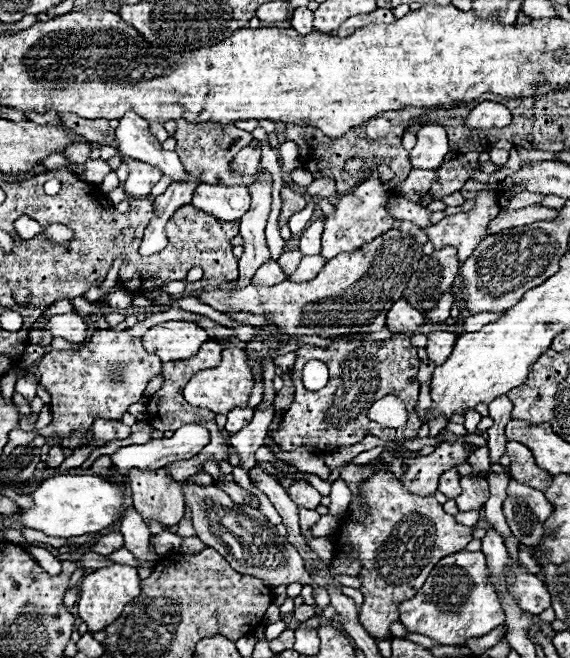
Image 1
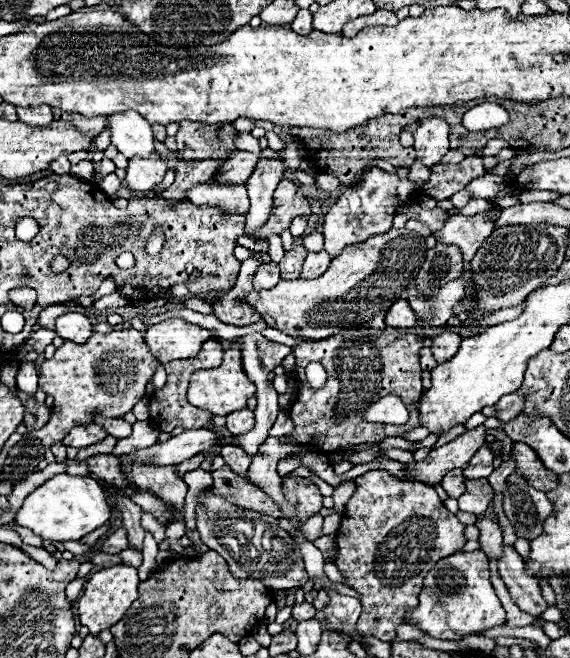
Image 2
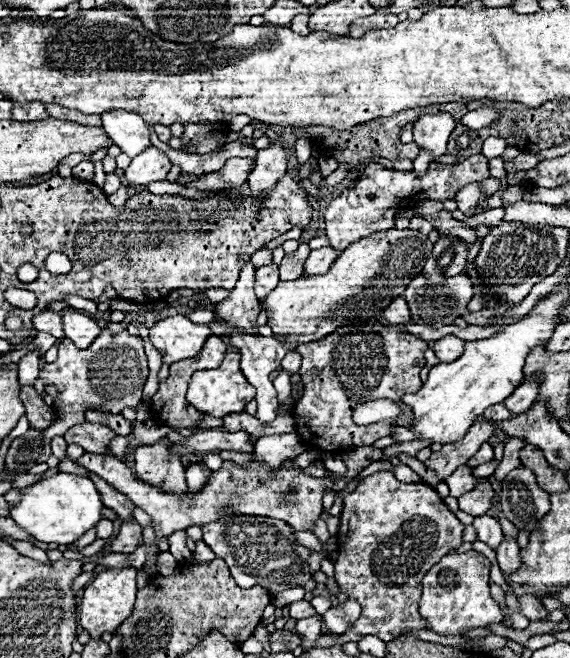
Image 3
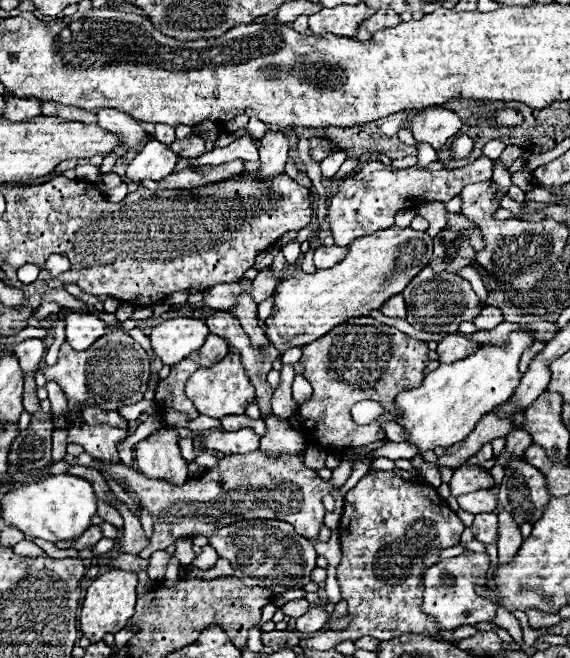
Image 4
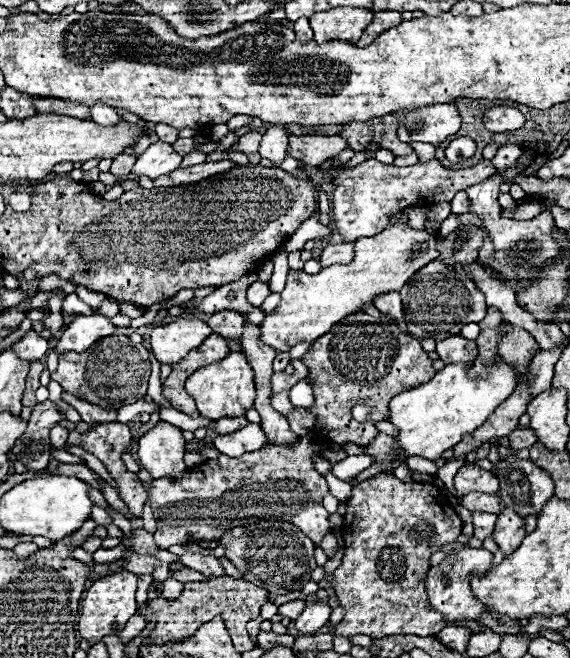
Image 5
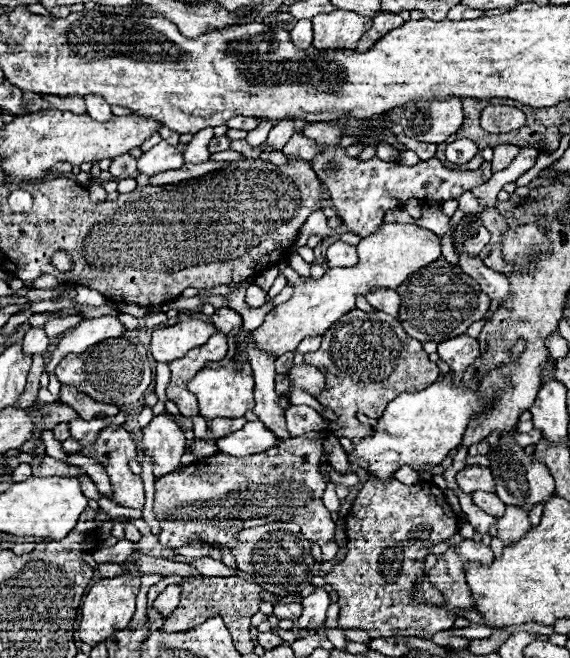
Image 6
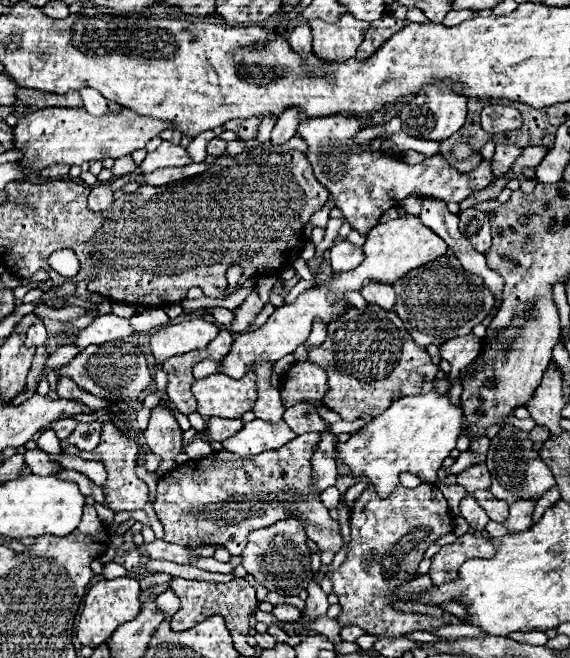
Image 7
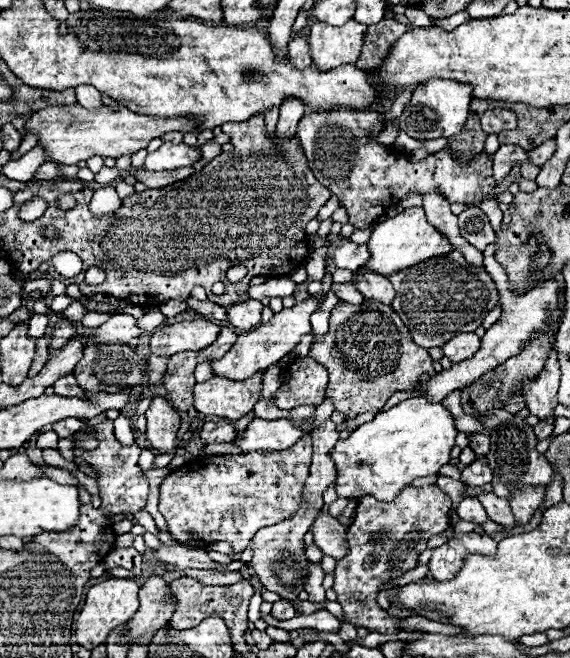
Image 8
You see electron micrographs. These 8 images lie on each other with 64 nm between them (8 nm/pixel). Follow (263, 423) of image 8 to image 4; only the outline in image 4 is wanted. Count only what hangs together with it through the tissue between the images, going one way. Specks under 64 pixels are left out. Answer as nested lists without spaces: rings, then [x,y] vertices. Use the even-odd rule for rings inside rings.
[[[242,428],[236,432],[212,432],[204,436],[202,446],[206,450],[224,452],[226,456],[246,454],[260,448],[260,436],[252,428]]]

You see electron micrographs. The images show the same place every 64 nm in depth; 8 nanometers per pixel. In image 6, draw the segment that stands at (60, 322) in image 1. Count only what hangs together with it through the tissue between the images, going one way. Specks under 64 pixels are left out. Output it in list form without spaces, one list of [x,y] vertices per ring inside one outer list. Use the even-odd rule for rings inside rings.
[[[100,316],[100,318],[84,320],[80,326],[66,332],[66,336],[62,338],[62,342],[58,344],[50,362],[46,365],[45,372],[48,375],[54,374],[56,366],[66,354],[82,353],[88,346],[98,344],[100,340],[124,336],[124,332],[126,332],[126,328],[118,320],[118,316]]]

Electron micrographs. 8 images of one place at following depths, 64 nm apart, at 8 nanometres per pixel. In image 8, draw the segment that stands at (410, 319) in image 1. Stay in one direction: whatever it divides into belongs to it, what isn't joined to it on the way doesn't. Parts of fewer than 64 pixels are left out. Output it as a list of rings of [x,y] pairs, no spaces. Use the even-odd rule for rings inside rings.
[[[364,272],[364,276],[356,280],[356,288],[364,298],[374,298],[374,300],[380,300],[382,304],[390,304],[394,298],[390,280],[384,276],[376,276],[376,272]]]

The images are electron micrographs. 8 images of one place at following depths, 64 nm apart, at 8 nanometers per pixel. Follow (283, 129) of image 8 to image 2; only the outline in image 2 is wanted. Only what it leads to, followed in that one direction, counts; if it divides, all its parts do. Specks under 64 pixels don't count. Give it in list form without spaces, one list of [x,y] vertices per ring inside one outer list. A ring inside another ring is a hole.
[[[260,152],[260,160],[252,172],[252,176],[246,180],[248,196],[250,196],[250,212],[246,220],[248,232],[254,232],[262,228],[262,224],[268,220],[272,210],[272,192],[278,186],[278,182],[284,176],[284,162],[280,156],[266,158]]]

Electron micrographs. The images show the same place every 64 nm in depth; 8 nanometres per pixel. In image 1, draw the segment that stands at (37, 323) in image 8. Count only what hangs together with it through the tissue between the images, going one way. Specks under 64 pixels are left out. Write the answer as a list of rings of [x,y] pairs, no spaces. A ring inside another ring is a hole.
[[[26,368],[24,374],[16,382],[16,392],[20,392],[26,400],[32,400],[36,396],[36,388],[38,388],[38,378],[34,376],[32,370]]]

